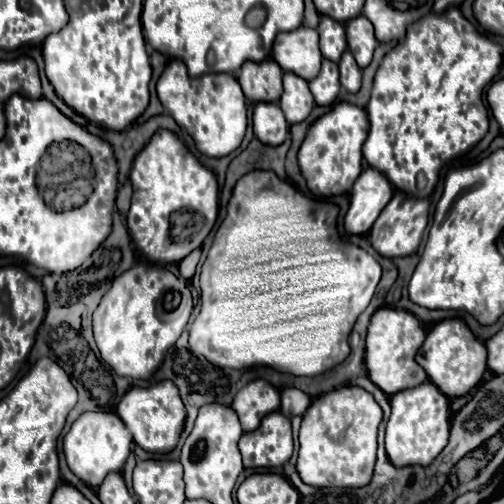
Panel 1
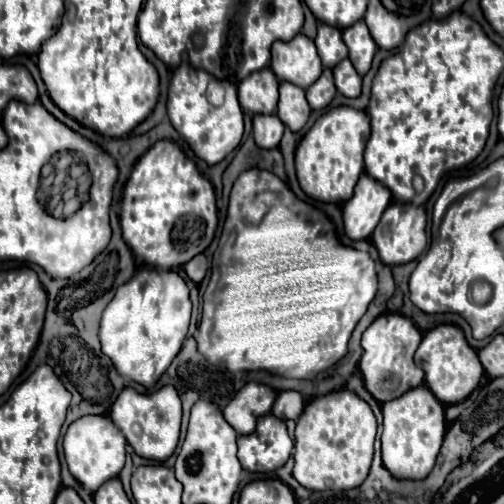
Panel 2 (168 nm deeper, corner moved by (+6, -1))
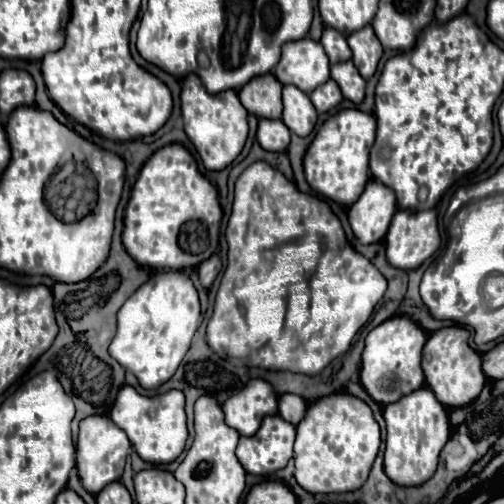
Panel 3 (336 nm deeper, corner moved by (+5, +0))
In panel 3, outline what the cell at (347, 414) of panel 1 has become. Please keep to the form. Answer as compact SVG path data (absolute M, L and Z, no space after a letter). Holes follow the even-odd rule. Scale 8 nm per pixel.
M349 393L327 395L309 405L307 415L297 425L295 479L309 493L355 491L367 481L379 445L379 425L365 401Z

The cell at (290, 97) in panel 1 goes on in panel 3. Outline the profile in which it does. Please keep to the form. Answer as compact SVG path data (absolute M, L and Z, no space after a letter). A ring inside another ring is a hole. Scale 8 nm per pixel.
M295 85L283 87L283 123L299 137L307 137L315 123L317 123L317 111L311 103L311 99L299 91Z

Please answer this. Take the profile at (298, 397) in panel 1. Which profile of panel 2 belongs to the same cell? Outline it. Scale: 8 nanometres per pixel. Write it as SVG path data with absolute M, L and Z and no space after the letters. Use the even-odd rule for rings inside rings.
M284 390L278 394L276 402L274 402L274 408L272 408L272 414L280 420L296 420L304 410L304 398L300 392L294 392L294 390Z

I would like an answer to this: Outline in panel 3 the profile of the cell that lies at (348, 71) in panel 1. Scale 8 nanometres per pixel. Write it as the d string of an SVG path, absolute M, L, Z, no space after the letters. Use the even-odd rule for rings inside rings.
M351 61L337 63L331 67L331 79L339 85L345 99L359 105L365 99L365 79L359 75Z

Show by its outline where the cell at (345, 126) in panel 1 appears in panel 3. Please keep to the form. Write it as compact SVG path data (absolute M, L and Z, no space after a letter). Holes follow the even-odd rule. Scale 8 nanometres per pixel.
M343 109L329 117L305 153L305 179L323 197L349 207L359 199L369 175L369 151L375 143L375 117L357 109Z

